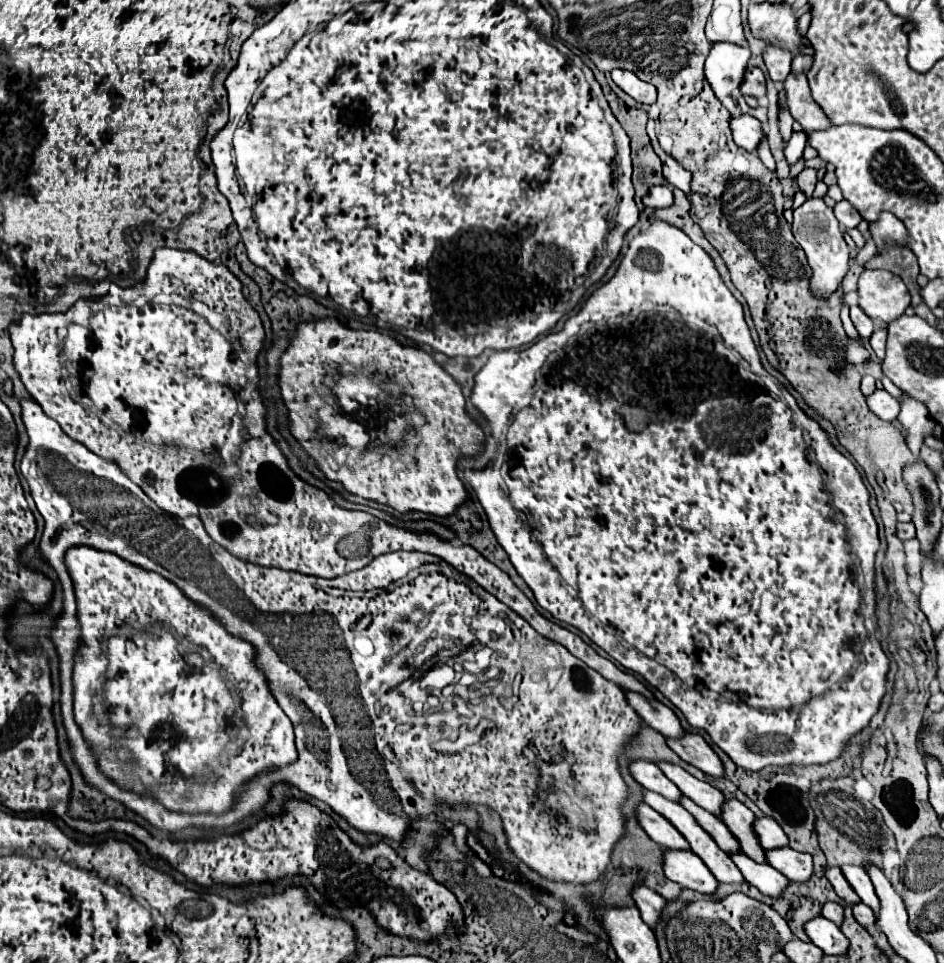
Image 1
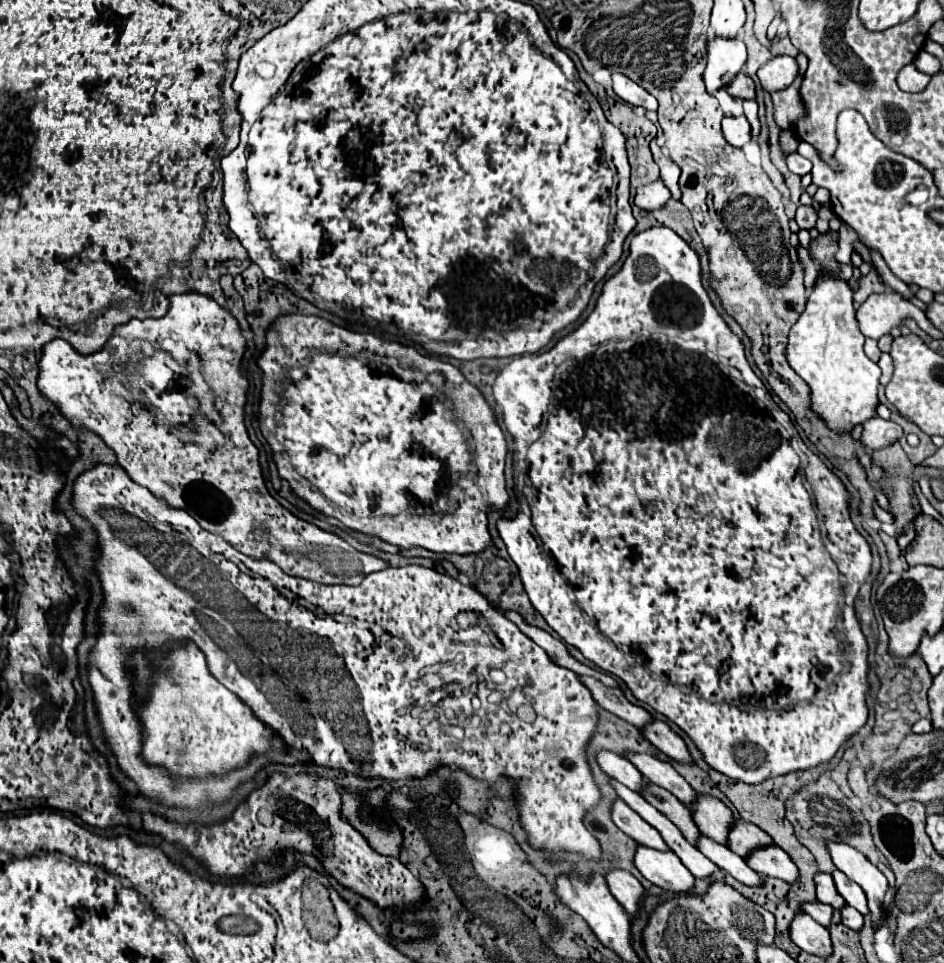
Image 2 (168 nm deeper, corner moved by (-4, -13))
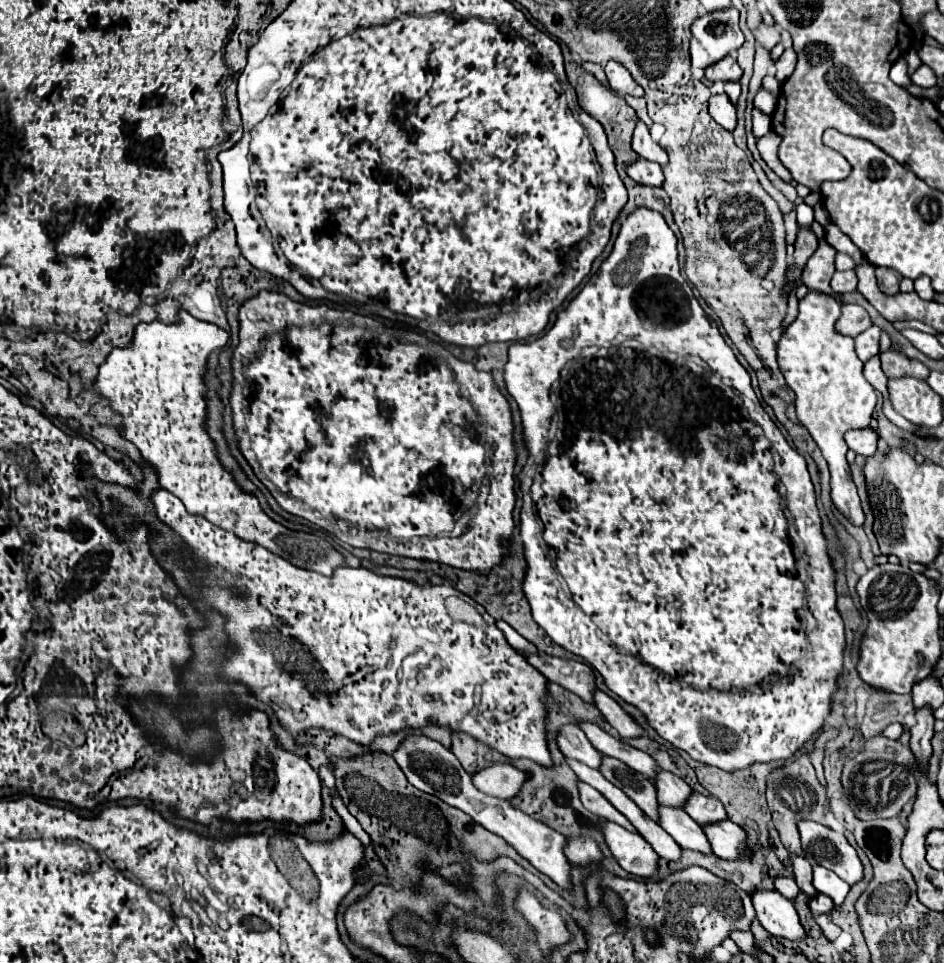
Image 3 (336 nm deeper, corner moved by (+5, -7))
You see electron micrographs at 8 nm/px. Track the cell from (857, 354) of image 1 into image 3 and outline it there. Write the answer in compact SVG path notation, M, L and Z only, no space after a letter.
M811 290L805 298L799 300L797 318L785 328L777 342L777 362L787 380L787 386L795 392L799 422L809 430L829 464L831 498L835 506L845 516L849 516L853 524L863 524L865 512L851 480L851 470L845 458L849 448L843 436L847 430L869 426L877 398L873 386L863 376L863 362L857 358L855 340L835 330L839 316L841 304L833 296Z

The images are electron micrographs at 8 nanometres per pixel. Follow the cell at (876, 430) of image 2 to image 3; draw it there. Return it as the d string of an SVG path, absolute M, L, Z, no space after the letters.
M871 426L867 428L859 428L859 430L849 430L845 434L845 442L847 446L863 456L873 456L877 452L877 442L879 442L879 434L877 430L873 430Z

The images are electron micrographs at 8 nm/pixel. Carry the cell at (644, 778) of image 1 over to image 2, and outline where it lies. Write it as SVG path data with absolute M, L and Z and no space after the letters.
M600 750L596 754L596 762L598 762L598 766L600 766L600 770L604 774L608 774L610 778L622 782L630 790L638 792L644 786L646 778L636 770L634 764L626 762L626 758L622 758L622 756L618 756L618 754L610 752L610 750Z

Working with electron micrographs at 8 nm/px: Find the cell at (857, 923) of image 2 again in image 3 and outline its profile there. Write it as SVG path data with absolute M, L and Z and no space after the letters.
M819 894L817 898L813 898L809 902L809 908L811 908L813 914L831 914L831 910L835 908L835 904L833 904L833 900L829 900L829 896Z

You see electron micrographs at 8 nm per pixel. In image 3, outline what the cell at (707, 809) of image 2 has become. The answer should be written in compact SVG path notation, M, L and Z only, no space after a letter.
M661 770L661 776L653 782L657 788L657 798L661 806L671 806L671 808L683 808L689 796L693 794L693 788L681 780L679 776Z

